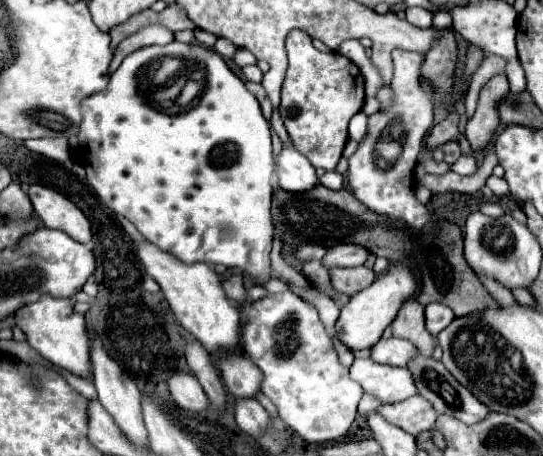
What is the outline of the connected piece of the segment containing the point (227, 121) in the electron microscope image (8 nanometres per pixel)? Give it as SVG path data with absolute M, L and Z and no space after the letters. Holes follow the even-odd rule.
M171 42L167 46L145 46L139 48L135 52L131 52L123 64L117 68L117 72L111 74L109 86L103 94L91 94L89 98L83 100L83 122L79 128L79 152L81 162L87 170L87 180L89 184L95 188L95 192L99 194L99 198L109 204L111 208L115 208L119 214L123 214L129 222L133 222L137 226L137 230L155 246L159 246L163 252L173 254L175 258L179 258L181 262L207 262L207 264L223 264L227 268L237 266L245 272L249 272L251 276L259 276L261 280L269 280L269 252L271 252L271 238L273 238L273 218L271 218L271 176L273 176L273 156L271 156L271 128L269 122L263 118L261 108L257 98L245 88L243 80L237 78L229 66L223 62L223 58L213 50L213 48L205 48L205 46L197 46L197 44L181 44L181 42ZM161 58L181 58L181 60L191 60L191 62L201 62L199 66L203 68L203 82L199 88L199 94L195 96L193 102L189 102L187 106L181 104L173 104L169 102L165 106L165 102L157 100L157 92L151 90L149 80L145 80L145 70L151 62L157 62ZM223 226L231 228L229 236L223 236Z

